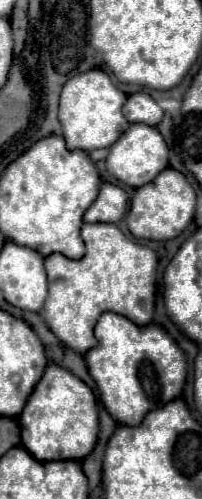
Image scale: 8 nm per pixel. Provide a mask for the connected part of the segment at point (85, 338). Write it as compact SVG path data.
M85 224L81 236L87 244L87 252L81 260L63 260L59 254L41 256L49 278L49 296L41 318L51 332L77 354L85 354L95 346L93 328L103 312L121 314L141 328L151 324L157 270L157 254L149 246L129 240L115 224Z

